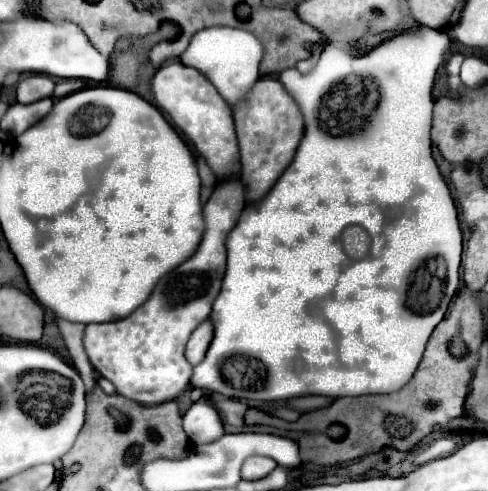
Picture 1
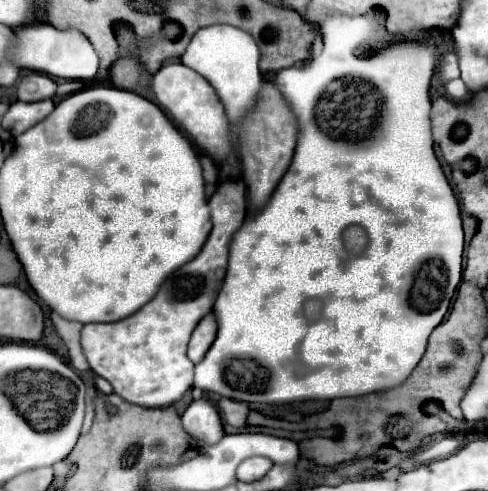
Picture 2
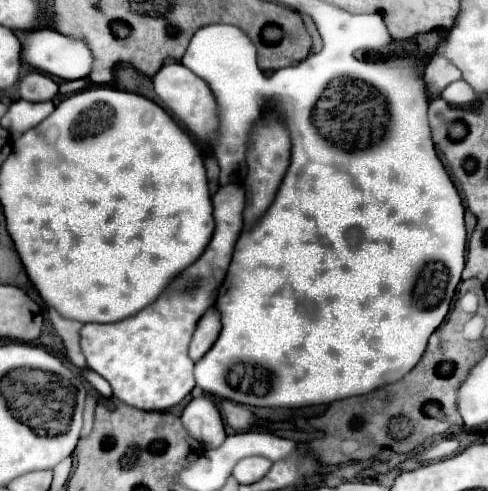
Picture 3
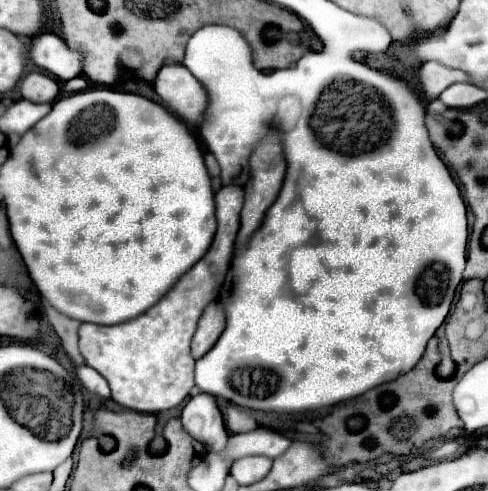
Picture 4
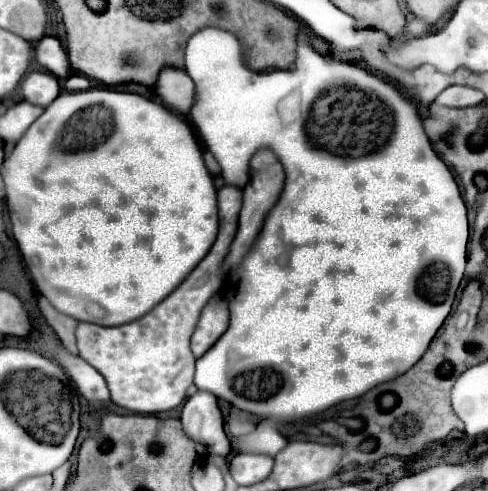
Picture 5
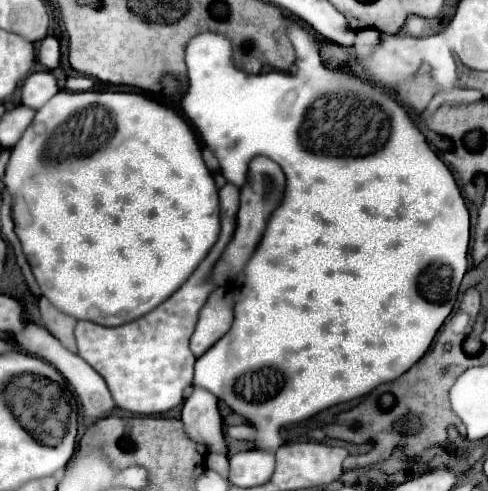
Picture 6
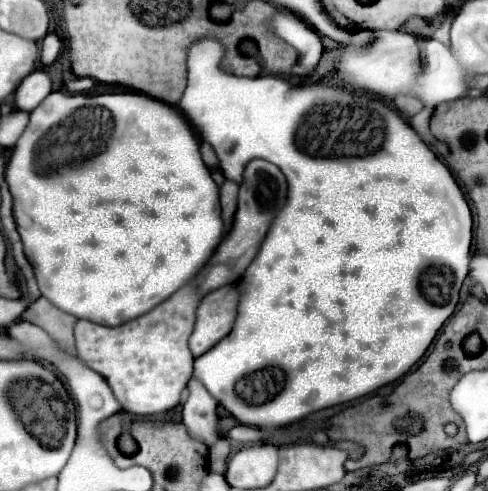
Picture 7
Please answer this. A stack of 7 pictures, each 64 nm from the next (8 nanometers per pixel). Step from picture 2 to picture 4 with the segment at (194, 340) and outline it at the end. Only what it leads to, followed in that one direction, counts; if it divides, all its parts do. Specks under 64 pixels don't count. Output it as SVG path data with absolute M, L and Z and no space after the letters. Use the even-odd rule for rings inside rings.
M212 302L210 306L206 306L204 314L200 316L198 322L198 330L192 338L192 358L198 360L202 358L220 338L222 330L224 330L226 318L224 318L224 310L218 302Z

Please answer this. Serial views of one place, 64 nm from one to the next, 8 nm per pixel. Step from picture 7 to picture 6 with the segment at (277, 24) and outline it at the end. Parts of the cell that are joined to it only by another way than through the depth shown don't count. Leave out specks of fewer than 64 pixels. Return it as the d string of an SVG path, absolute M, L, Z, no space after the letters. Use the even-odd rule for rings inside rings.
M298 24L288 26L288 36L296 48L298 56L298 72L286 74L286 72L266 72L266 74L246 74L238 72L236 64L232 64L232 44L230 40L220 36L196 36L190 40L186 48L186 66L188 66L188 92L182 100L182 110L190 118L190 122L200 130L202 140L206 146L216 152L216 158L220 162L222 174L230 184L238 184L238 172L246 172L248 162L254 156L272 156L286 174L286 192L282 204L272 212L266 232L244 266L244 270L236 278L236 298L234 298L234 322L232 328L226 332L224 338L220 338L204 356L196 360L196 372L194 372L194 384L200 388L206 388L216 398L224 400L234 412L242 414L246 420L250 420L254 426L260 424L274 424L274 426L288 426L302 420L308 420L316 416L318 412L336 406L340 402L348 402L354 398L362 398L368 392L372 392L376 386L384 382L392 382L398 376L402 376L406 370L410 370L430 348L434 334L444 324L448 314L452 312L452 306L456 302L458 286L462 282L462 276L468 268L468 242L470 242L470 216L468 208L464 204L464 198L460 194L460 188L454 182L452 172L446 168L446 164L430 150L426 144L424 134L414 126L408 110L396 102L384 88L362 80L350 72L344 70L330 70L320 62L316 40L310 32L300 28Z

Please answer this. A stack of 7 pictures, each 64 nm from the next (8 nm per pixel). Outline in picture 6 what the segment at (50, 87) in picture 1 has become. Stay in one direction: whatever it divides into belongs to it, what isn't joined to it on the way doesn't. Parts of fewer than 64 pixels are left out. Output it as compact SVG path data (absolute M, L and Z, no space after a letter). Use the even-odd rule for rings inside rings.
M32 72L22 84L22 104L30 108L42 108L58 92L52 72Z

